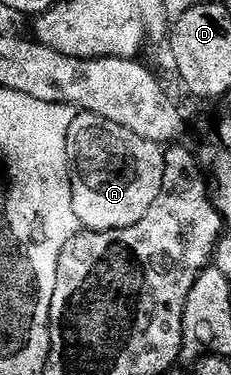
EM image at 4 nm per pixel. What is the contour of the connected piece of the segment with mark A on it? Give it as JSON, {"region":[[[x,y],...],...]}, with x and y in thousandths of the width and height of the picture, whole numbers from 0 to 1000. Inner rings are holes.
{"region":[[[325,301],[312,341],[294,352],[294,416],[312,480],[312,555],[329,555],[342,605],[381,613],[554,608],[623,587],[623,576],[641,576],[641,555],[658,555],[658,544],[675,544],[675,523],[693,523],[719,445],[706,392],[658,373],[623,373],[623,363],[589,363],[589,352],[494,331],[485,320],[450,320],[450,309]]]}

